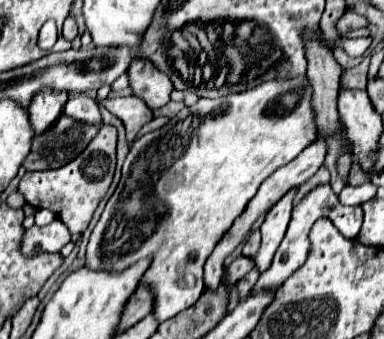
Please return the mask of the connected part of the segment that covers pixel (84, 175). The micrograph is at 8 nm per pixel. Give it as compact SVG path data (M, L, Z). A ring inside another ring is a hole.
M103 124L95 140L91 140L91 144L69 164L55 170L27 172L19 182L19 192L25 196L27 204L51 210L69 228L73 240L77 240L89 226L97 204L103 200L107 188L111 186L115 172L115 146L117 130L113 126Z

